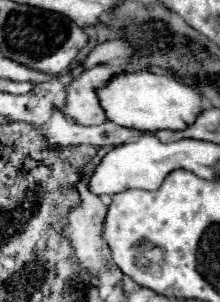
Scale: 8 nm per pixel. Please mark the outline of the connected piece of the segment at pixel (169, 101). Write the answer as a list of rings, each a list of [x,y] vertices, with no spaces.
[[[141,70],[115,74],[105,82],[105,86],[97,88],[97,98],[107,120],[125,128],[137,128],[147,132],[155,132],[161,128],[183,130],[201,112],[199,94],[191,86],[179,82],[165,72]]]

